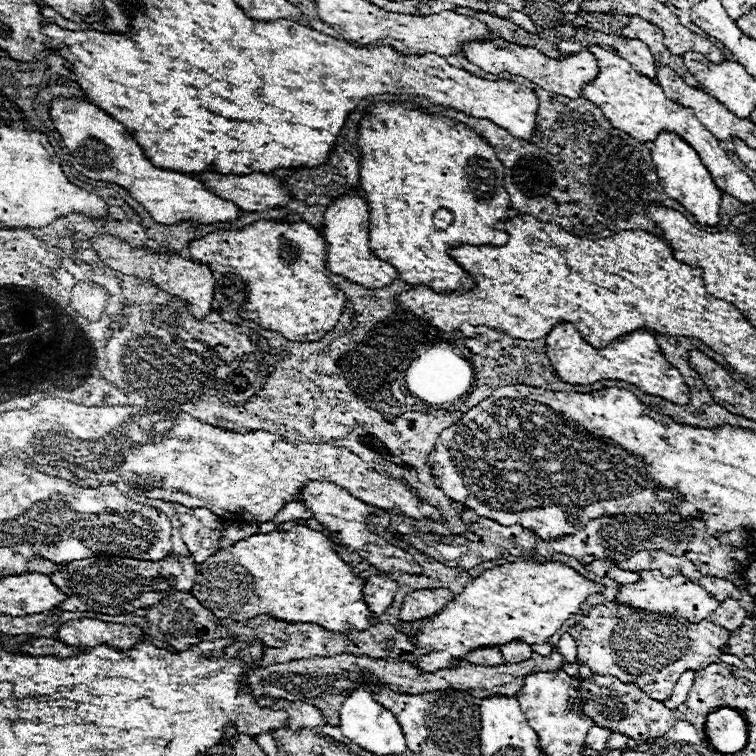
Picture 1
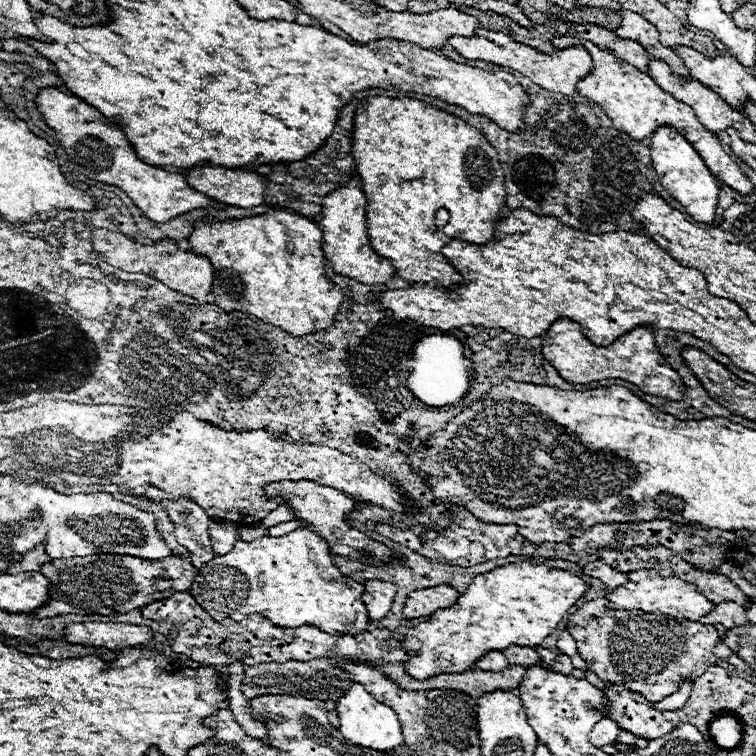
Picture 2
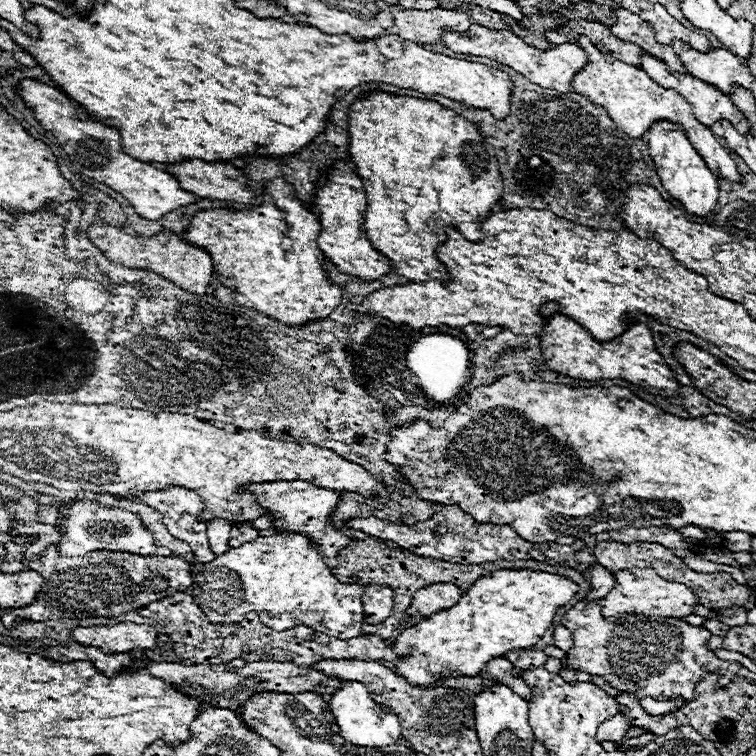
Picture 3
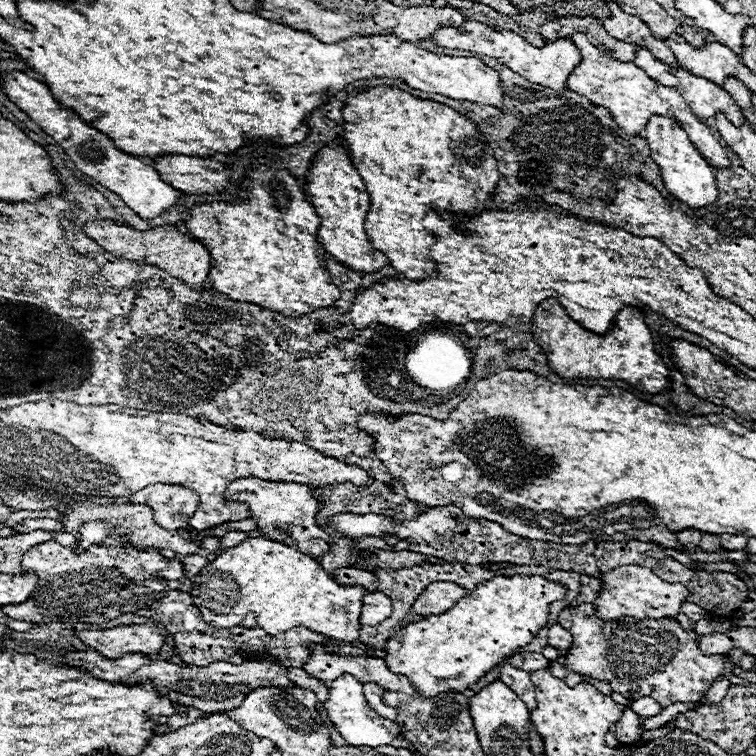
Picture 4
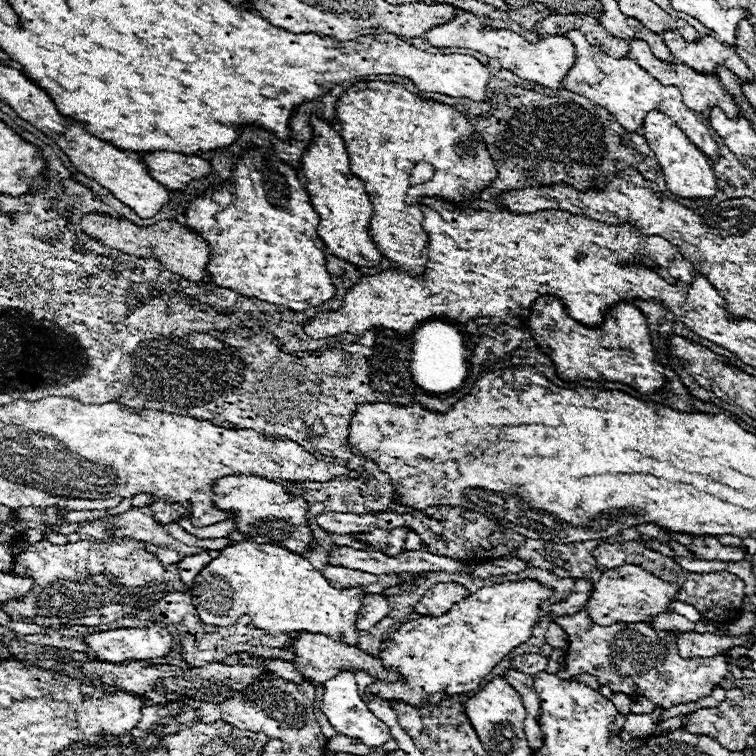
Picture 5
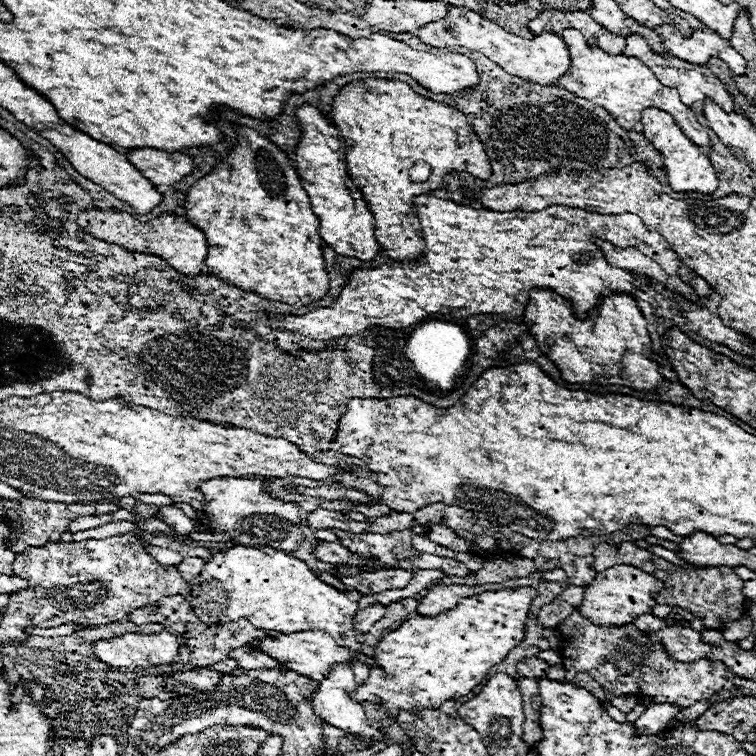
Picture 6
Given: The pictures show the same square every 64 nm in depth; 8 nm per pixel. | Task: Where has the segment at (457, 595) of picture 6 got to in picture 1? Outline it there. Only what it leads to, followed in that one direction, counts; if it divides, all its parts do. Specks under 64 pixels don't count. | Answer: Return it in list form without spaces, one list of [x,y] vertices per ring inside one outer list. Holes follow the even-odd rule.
[[[446,588],[410,592],[404,596],[404,602],[400,608],[400,620],[416,622],[422,618],[430,618],[436,612],[440,612],[452,600],[454,600],[454,596]]]

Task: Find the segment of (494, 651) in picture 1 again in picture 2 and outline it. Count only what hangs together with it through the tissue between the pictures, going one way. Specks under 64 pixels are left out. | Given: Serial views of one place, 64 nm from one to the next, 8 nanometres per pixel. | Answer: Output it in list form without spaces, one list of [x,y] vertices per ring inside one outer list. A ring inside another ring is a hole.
[[[488,652],[484,654],[478,662],[476,662],[476,668],[482,668],[482,670],[492,670],[492,672],[498,672],[502,668],[508,666],[508,660],[504,658],[502,652]]]

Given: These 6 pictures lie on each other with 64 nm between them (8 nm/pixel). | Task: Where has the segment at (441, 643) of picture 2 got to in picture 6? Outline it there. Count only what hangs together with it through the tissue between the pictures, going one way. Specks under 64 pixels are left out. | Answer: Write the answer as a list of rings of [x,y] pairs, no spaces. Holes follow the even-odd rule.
[[[530,586],[518,590],[488,590],[472,598],[462,598],[462,602],[458,602],[452,610],[434,618],[416,616],[404,622],[398,630],[386,634],[378,642],[374,654],[374,662],[384,670],[372,670],[370,678],[358,686],[358,692],[354,694],[354,700],[362,700],[362,704],[366,704],[370,724],[378,724],[378,728],[382,728],[380,718],[386,712],[396,716],[398,710],[420,712],[422,708],[440,708],[446,700],[470,694],[478,684],[482,684],[488,670],[504,660],[506,654],[526,638],[526,620],[536,594],[538,592]]]

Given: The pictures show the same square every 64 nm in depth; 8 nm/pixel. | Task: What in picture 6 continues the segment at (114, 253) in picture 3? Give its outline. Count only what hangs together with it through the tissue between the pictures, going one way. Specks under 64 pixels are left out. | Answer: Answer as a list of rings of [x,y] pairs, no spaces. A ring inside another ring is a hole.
[[[86,210],[78,214],[78,224],[82,226],[82,230],[86,234],[92,234],[98,240],[116,244],[128,252],[142,252],[142,254],[152,254],[152,256],[160,256],[164,258],[174,270],[186,274],[186,276],[198,276],[202,272],[202,264],[206,260],[208,254],[208,242],[204,238],[204,234],[194,228],[188,220],[180,218],[180,216],[170,216],[170,214],[162,214],[158,218],[154,218],[148,224],[138,222],[134,216],[126,214],[126,212],[114,212],[114,210]]]

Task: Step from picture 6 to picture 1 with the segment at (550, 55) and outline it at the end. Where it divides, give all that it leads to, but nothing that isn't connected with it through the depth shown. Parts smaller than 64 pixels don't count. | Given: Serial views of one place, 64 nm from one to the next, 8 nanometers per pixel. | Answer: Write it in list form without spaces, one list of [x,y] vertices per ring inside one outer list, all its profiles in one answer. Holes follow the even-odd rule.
[[[492,38],[490,42],[464,44],[464,54],[472,64],[480,66],[484,72],[490,72],[490,74],[508,72],[512,76],[522,76],[548,92],[562,94],[568,98],[582,96],[582,88],[598,76],[598,62],[594,60],[594,54],[588,50],[580,52],[580,54],[568,54],[562,60],[556,60],[556,58],[544,56],[536,48],[518,46],[518,44],[510,44],[506,40],[500,40],[500,38]]]

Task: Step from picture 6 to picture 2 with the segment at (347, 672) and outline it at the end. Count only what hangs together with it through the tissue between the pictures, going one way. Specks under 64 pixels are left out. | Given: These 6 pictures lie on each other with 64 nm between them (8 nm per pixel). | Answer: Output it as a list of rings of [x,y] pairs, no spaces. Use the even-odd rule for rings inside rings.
[[[354,684],[340,700],[336,706],[338,718],[340,718],[340,732],[344,738],[348,738],[352,744],[364,746],[364,748],[372,748],[372,750],[392,750],[396,746],[404,744],[402,738],[402,728],[398,722],[398,716],[384,704],[378,704],[366,690],[362,684]]]

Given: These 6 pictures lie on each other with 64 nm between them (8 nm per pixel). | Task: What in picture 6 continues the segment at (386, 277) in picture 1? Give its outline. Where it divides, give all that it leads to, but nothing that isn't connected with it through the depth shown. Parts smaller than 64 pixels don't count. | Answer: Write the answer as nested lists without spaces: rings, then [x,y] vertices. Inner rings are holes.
[[[300,106],[298,122],[302,128],[302,140],[292,154],[292,160],[296,164],[298,176],[302,180],[302,188],[310,196],[310,204],[314,214],[320,218],[320,236],[326,242],[328,248],[332,248],[336,254],[358,258],[364,262],[370,262],[376,258],[380,246],[374,238],[374,216],[360,192],[360,188],[352,182],[348,170],[346,170],[346,144],[344,138],[326,116],[322,116],[314,106]]]

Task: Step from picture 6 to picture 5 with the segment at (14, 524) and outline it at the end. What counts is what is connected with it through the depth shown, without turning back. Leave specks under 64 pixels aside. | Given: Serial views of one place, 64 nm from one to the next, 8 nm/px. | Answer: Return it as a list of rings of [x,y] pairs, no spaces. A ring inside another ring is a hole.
[[[18,508],[18,520],[26,520],[30,524],[30,530],[22,532],[20,540],[28,540],[28,544],[34,544],[38,540],[44,540],[40,536],[40,532],[50,532],[50,528],[44,526],[44,522],[52,522],[52,524],[60,524],[62,520],[58,520],[56,516],[58,508]]]

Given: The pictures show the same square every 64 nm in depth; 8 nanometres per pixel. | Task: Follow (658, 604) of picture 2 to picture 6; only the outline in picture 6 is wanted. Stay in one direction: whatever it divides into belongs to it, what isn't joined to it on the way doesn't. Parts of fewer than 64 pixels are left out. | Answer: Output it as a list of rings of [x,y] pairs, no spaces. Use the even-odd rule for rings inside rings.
[[[628,564],[612,566],[600,572],[598,578],[586,586],[586,594],[578,610],[582,612],[582,616],[586,616],[594,624],[630,624],[636,616],[648,614],[656,606],[654,594],[664,588],[666,584],[642,572],[640,568],[634,568]]]

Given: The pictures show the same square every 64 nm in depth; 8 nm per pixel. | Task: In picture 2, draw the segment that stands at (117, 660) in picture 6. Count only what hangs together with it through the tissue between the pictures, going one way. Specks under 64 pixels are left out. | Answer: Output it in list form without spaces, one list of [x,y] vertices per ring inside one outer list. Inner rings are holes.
[[[74,622],[66,626],[64,638],[70,644],[124,650],[132,646],[144,646],[152,638],[152,630],[148,626],[114,624],[114,622]]]

